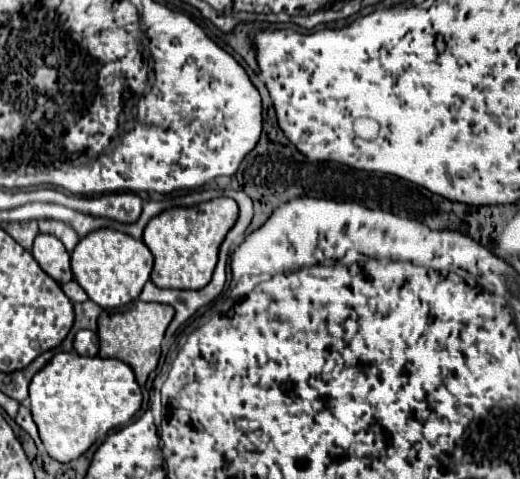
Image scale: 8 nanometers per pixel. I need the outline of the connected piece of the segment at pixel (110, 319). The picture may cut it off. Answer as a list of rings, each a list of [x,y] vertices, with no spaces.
[[[133,301],[129,305],[117,307],[117,309],[105,309],[99,315],[99,357],[115,357],[123,363],[127,363],[139,385],[145,385],[149,373],[157,367],[159,355],[161,355],[161,341],[165,335],[167,325],[171,323],[175,311],[169,305],[161,303],[143,303]]]

